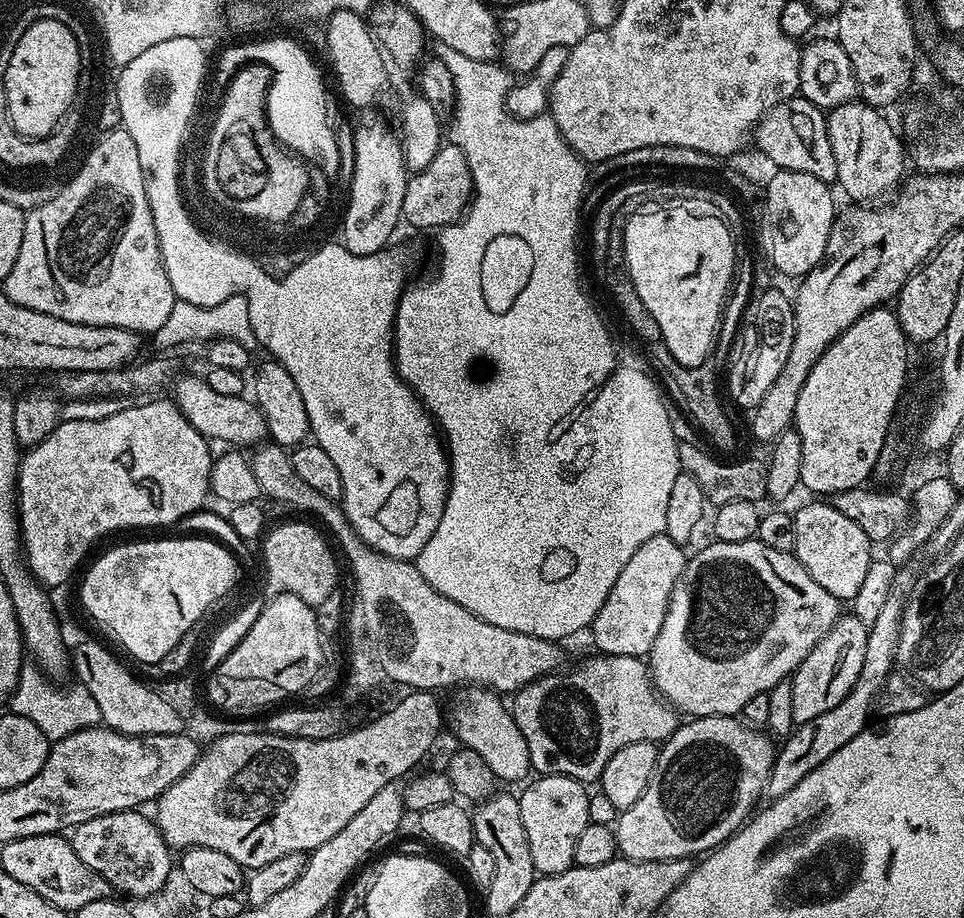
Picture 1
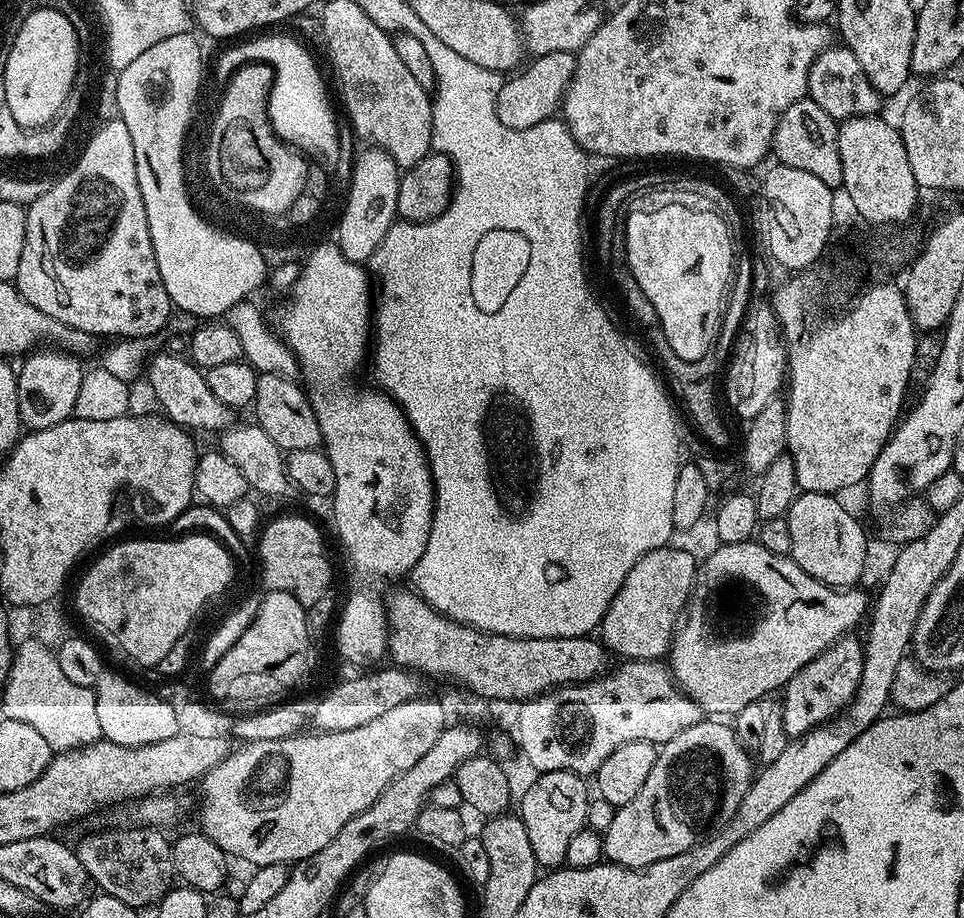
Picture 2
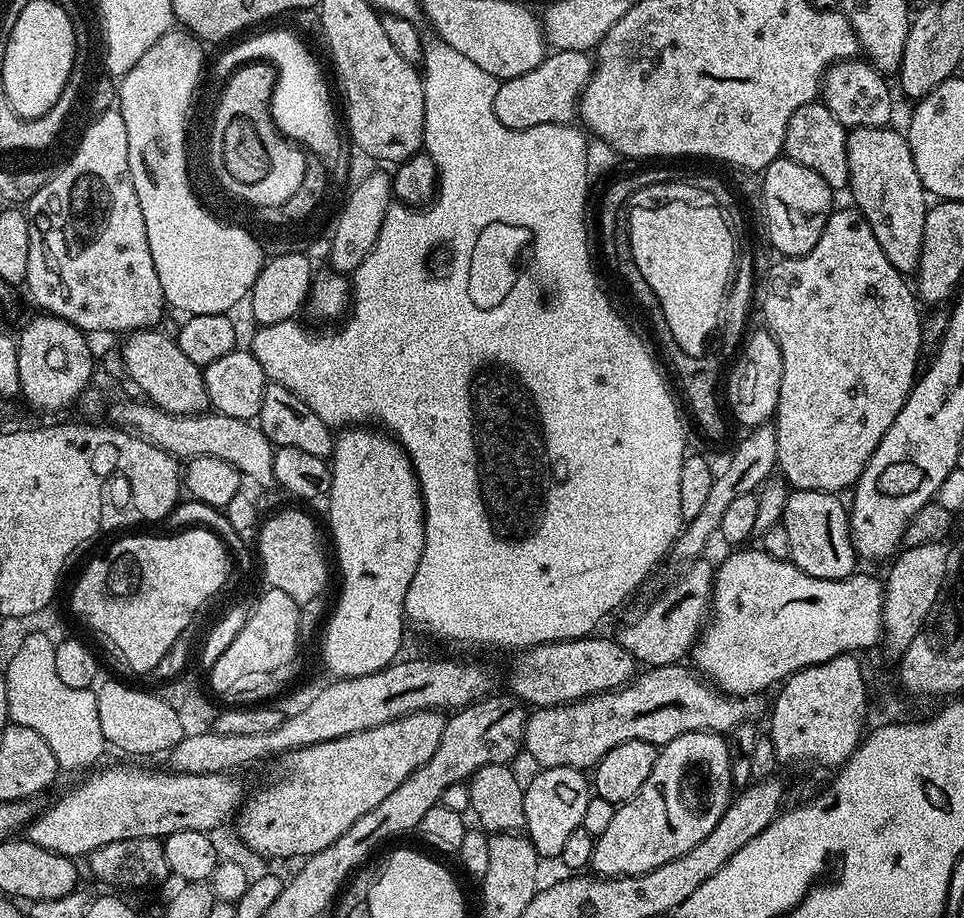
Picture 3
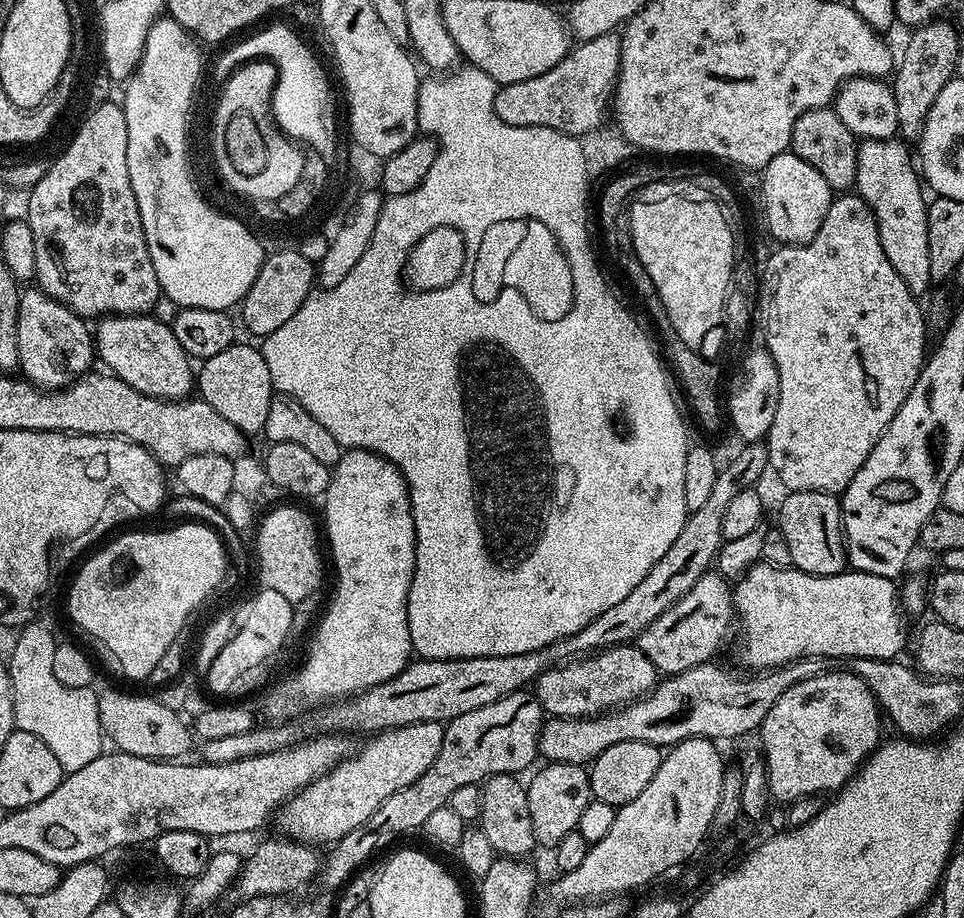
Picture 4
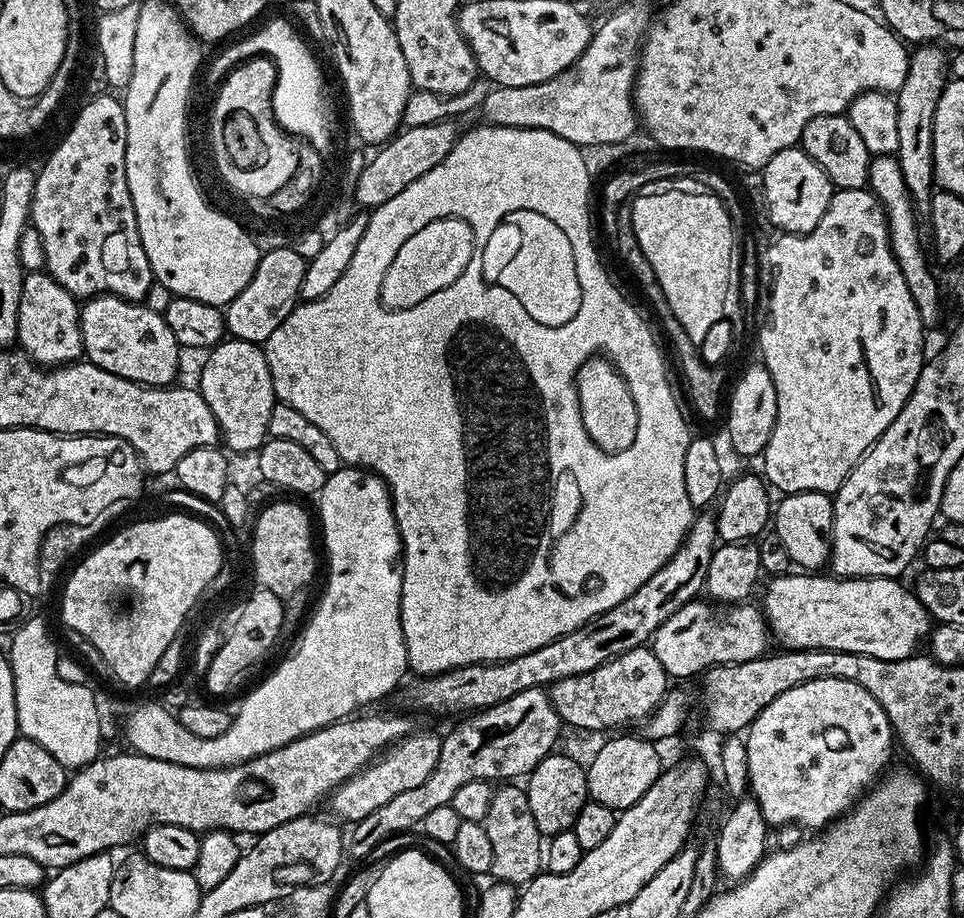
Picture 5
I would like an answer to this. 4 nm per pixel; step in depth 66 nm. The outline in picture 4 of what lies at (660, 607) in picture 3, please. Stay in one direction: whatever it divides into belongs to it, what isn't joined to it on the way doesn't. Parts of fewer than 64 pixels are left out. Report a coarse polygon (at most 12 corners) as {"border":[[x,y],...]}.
{"border":[[710,570],[638,637],[657,673],[733,639],[732,588]]}

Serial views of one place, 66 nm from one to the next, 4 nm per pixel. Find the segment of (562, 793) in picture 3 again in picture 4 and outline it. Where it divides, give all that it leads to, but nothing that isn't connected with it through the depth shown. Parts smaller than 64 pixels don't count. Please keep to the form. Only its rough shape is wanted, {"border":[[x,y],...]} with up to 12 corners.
{"border":[[548,762],[527,781],[537,845],[555,849],[592,799],[588,768]]}

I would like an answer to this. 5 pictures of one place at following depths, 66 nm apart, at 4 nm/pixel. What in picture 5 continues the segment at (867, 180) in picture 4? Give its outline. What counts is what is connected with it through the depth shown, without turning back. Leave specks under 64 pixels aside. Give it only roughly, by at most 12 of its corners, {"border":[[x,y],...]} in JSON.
{"border":[[893,156],[873,157],[869,189],[888,218],[892,253],[925,326],[925,361],[947,344],[944,311]]}

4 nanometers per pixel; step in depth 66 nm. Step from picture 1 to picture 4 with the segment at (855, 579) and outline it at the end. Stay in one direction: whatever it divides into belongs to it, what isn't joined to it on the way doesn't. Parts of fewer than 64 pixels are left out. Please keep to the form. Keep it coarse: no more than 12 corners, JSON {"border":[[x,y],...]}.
{"border":[[788,492],[778,527],[792,567],[845,571],[840,501],[830,492]]}

